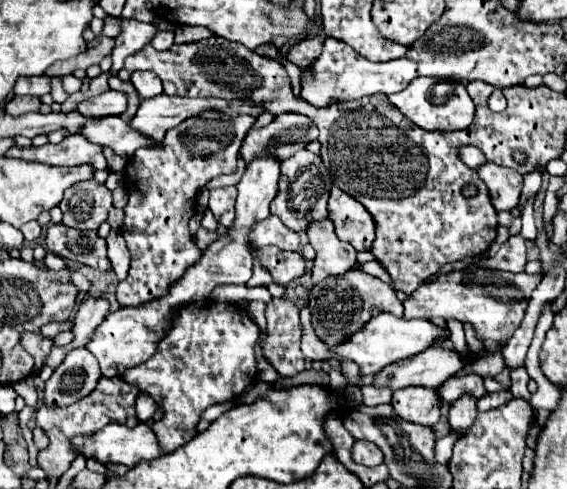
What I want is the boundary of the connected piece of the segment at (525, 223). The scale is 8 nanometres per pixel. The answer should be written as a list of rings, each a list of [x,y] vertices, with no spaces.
[[[530,198],[528,200],[528,204],[526,204],[526,212],[524,212],[524,216],[522,216],[522,236],[528,236],[528,238],[534,238],[536,236],[536,228],[534,228],[534,218],[532,218],[532,200],[534,198]]]

